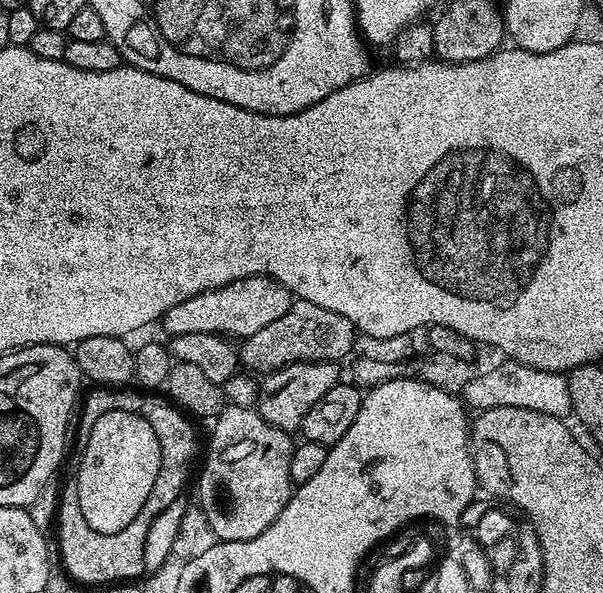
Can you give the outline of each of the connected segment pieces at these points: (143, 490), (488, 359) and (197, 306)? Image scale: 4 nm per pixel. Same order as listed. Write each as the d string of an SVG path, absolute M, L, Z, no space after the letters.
M110 410L101 412L90 431L89 440L80 452L80 469L76 472L74 486L78 490L78 506L82 510L82 518L95 532L114 534L121 532L129 522L138 518L138 510L150 498L150 490L154 490L154 482L160 476L160 443L158 434L154 434L150 422L133 412L126 410Z
M481 344L477 347L475 356L470 360L447 356L447 353L431 351L429 356L417 356L404 361L381 362L376 361L370 354L364 357L352 368L351 383L361 390L377 388L384 382L403 379L421 379L435 386L435 388L446 389L448 392L457 394L463 393L467 382L472 382L475 378L482 378L491 371L498 370L503 362L509 360L508 355L503 353L503 349L498 346Z
M247 276L221 288L194 294L194 298L186 298L186 302L178 302L178 306L174 306L162 318L162 325L164 324L169 337L214 334L225 338L247 338L270 326L270 322L278 322L278 318L282 318L282 314L290 310L293 299L286 286L282 286L271 276Z

